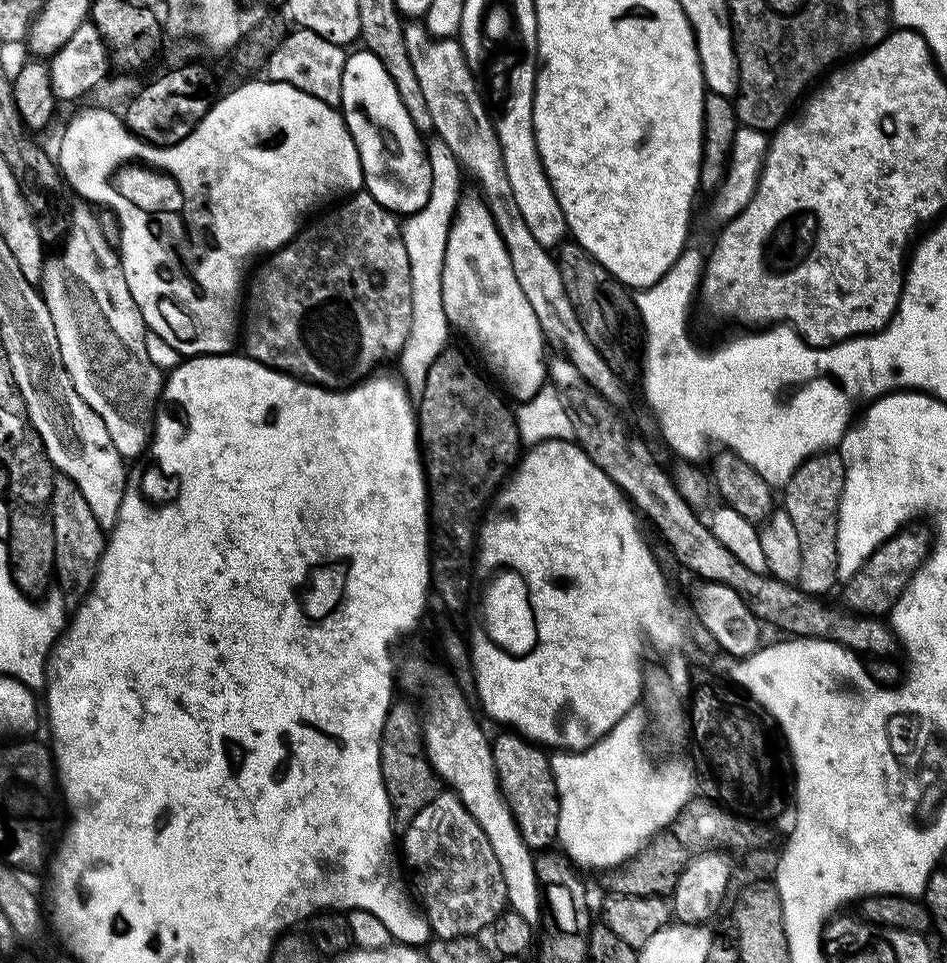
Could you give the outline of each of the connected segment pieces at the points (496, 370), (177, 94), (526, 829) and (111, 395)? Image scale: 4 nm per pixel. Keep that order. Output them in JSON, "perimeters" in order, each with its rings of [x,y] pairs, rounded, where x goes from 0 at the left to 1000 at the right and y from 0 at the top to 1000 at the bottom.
{"perimeters":[[[[506,201],[487,202],[482,211],[482,224],[477,227],[475,243],[471,251],[471,272],[467,280],[467,318],[471,322],[471,330],[478,342],[488,348],[511,369],[513,377],[520,381],[518,389],[529,395],[536,402],[535,410],[542,411],[545,417],[564,413],[570,403],[577,399],[577,373],[574,374],[574,344],[568,339],[568,330],[564,330],[564,322],[560,322],[560,314],[555,314],[555,305],[551,305],[551,297],[547,297],[547,289],[543,289],[543,276],[539,276],[539,264],[526,243],[526,235],[513,214],[511,205]]],[[[190,66],[187,71],[163,80],[141,100],[131,108],[136,107],[129,115],[132,131],[147,145],[155,145],[157,150],[187,150],[201,140],[211,124],[223,114],[230,100],[228,79],[215,66]]],[[[532,758],[528,765],[518,769],[520,786],[524,792],[524,807],[528,818],[532,821],[534,833],[545,850],[547,862],[551,870],[563,883],[579,883],[589,872],[589,845],[591,844],[591,831],[587,828],[587,809],[583,803],[583,791],[580,782],[569,773],[556,768],[544,758]]],[[[93,214],[84,215],[89,216],[80,216],[76,220],[68,259],[60,266],[52,265],[48,269],[41,298],[53,322],[53,334],[57,334],[65,380],[70,388],[74,388],[74,397],[78,397],[78,405],[82,405],[91,422],[95,422],[95,426],[108,434],[116,451],[116,459],[120,459],[120,467],[125,467],[132,479],[139,480],[139,477],[143,479],[155,470],[156,458],[161,456],[165,422],[173,406],[174,387],[155,368],[152,331],[141,314],[141,305],[137,305],[137,297],[133,297],[133,285],[127,275],[126,261],[119,250],[118,253],[114,250],[105,226],[97,221],[100,219]]]]}

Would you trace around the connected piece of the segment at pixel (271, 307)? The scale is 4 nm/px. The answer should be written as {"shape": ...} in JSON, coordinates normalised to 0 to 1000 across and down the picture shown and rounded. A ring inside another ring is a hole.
{"shape":[[[381,197],[375,201],[369,202],[366,207],[362,209],[362,211],[363,210],[364,212],[361,213],[360,216],[356,218],[356,220],[346,220],[342,225],[339,226],[339,228],[332,229],[329,234],[326,232],[324,236],[314,241],[313,245],[307,251],[305,251],[305,253],[301,253],[299,258],[296,258],[291,262],[286,263],[286,265],[284,265],[282,269],[278,271],[280,274],[277,275],[275,279],[272,279],[273,277],[269,279],[269,282],[271,281],[270,292],[268,292],[267,295],[263,297],[263,299],[261,296],[260,319],[256,324],[256,361],[258,357],[257,364],[264,373],[272,375],[273,378],[280,378],[282,382],[293,382],[295,386],[303,386],[314,393],[320,393],[331,399],[337,399],[339,403],[348,403],[352,405],[362,401],[378,399],[381,395],[394,389],[394,387],[400,383],[397,381],[399,381],[400,378],[409,372],[409,370],[417,371],[421,366],[426,363],[427,357],[429,354],[431,354],[431,348],[435,342],[435,298],[433,297],[433,268],[429,268],[429,251],[424,251],[424,243],[422,242],[423,229],[419,227],[415,221],[411,220],[409,216],[404,216],[401,211],[398,210],[398,208],[396,208],[392,201],[390,201],[388,197]]]}

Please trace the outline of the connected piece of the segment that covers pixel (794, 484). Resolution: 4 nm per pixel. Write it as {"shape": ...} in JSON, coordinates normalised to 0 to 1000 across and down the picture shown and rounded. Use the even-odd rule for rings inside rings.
{"shape":[[[875,467],[863,469],[853,478],[847,479],[843,488],[827,504],[828,523],[826,531],[833,536],[838,544],[839,553],[843,555],[846,577],[885,577],[887,574],[887,514],[891,508],[891,481],[886,468]]]}

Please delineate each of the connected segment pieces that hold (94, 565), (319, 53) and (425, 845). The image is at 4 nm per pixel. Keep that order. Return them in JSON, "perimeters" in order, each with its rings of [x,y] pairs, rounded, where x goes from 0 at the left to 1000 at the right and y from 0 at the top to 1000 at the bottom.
{"perimeters":[[[[60,493],[55,499],[55,545],[57,559],[54,562],[54,585],[57,587],[57,602],[62,614],[69,620],[88,621],[97,614],[97,605],[101,603],[101,594],[106,591],[106,580],[110,578],[112,552],[106,547],[103,538],[99,538],[99,530],[95,530],[91,517],[74,496]]],[[[314,28],[313,33],[297,40],[283,58],[281,67],[282,82],[298,85],[306,89],[315,89],[323,98],[336,102],[340,106],[355,110],[361,102],[361,73],[365,54],[360,47],[345,43],[343,38],[328,31]]],[[[466,821],[465,826],[459,827],[433,853],[430,860],[426,861],[424,868],[427,868],[424,897],[433,911],[438,929],[440,931],[444,929],[448,934],[446,946],[452,952],[457,973],[474,976],[485,972],[503,972],[510,964],[511,967],[518,965],[522,956],[534,946],[536,938],[534,916],[530,912],[530,899],[526,899],[526,891],[522,891],[522,883],[517,880],[517,870],[509,866],[509,858],[501,854],[496,841],[492,841],[488,832],[476,821]]]]}

